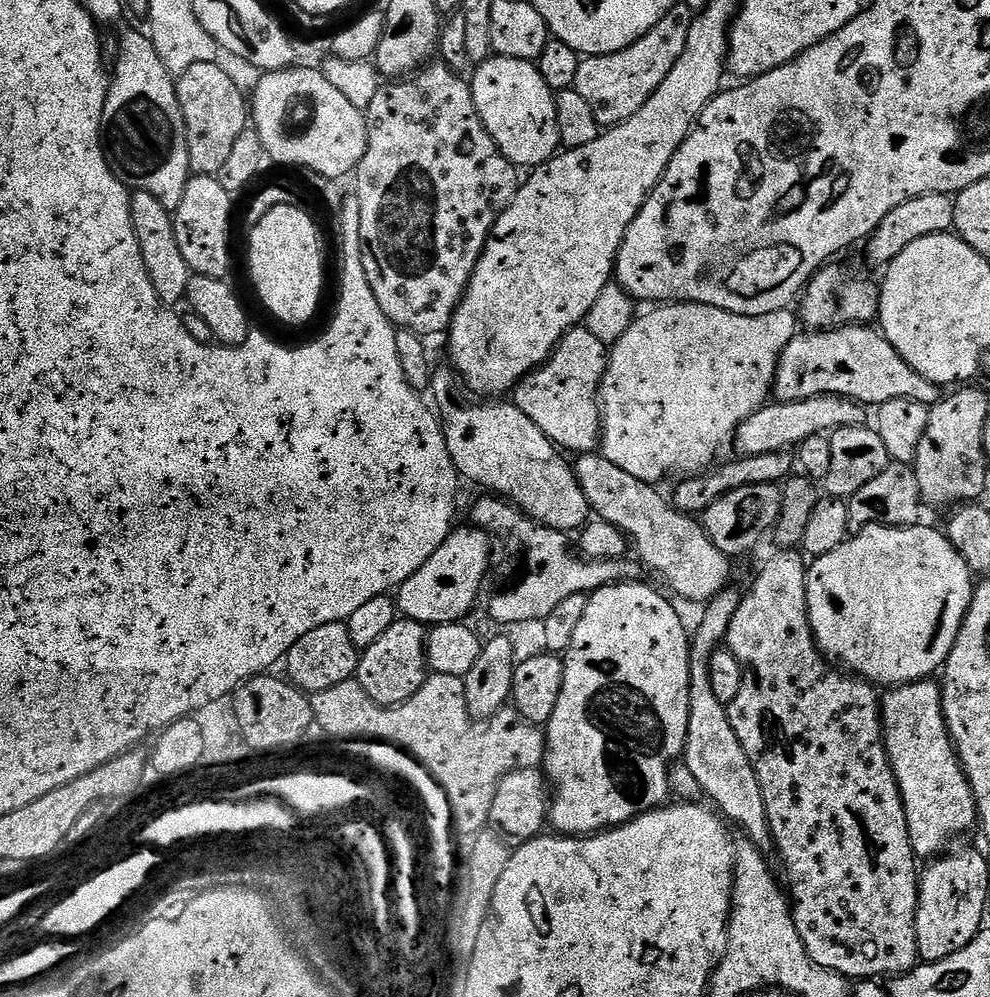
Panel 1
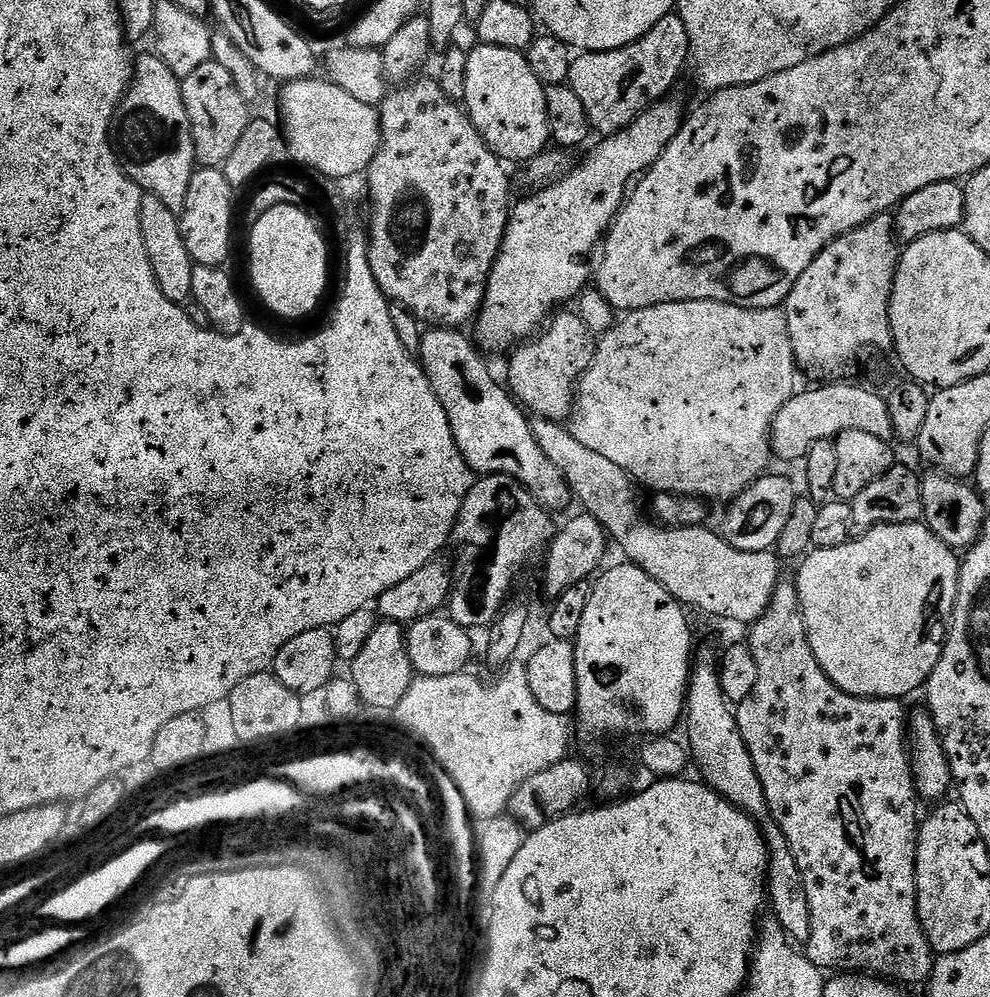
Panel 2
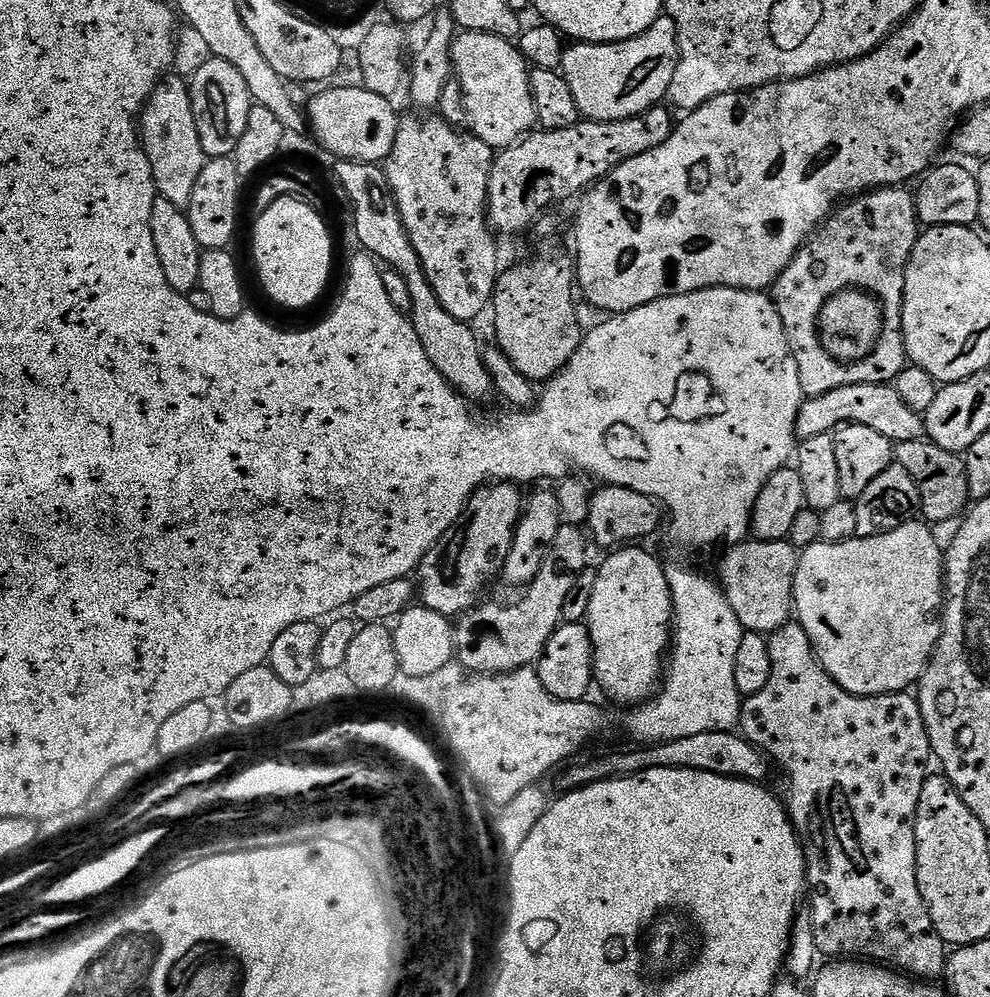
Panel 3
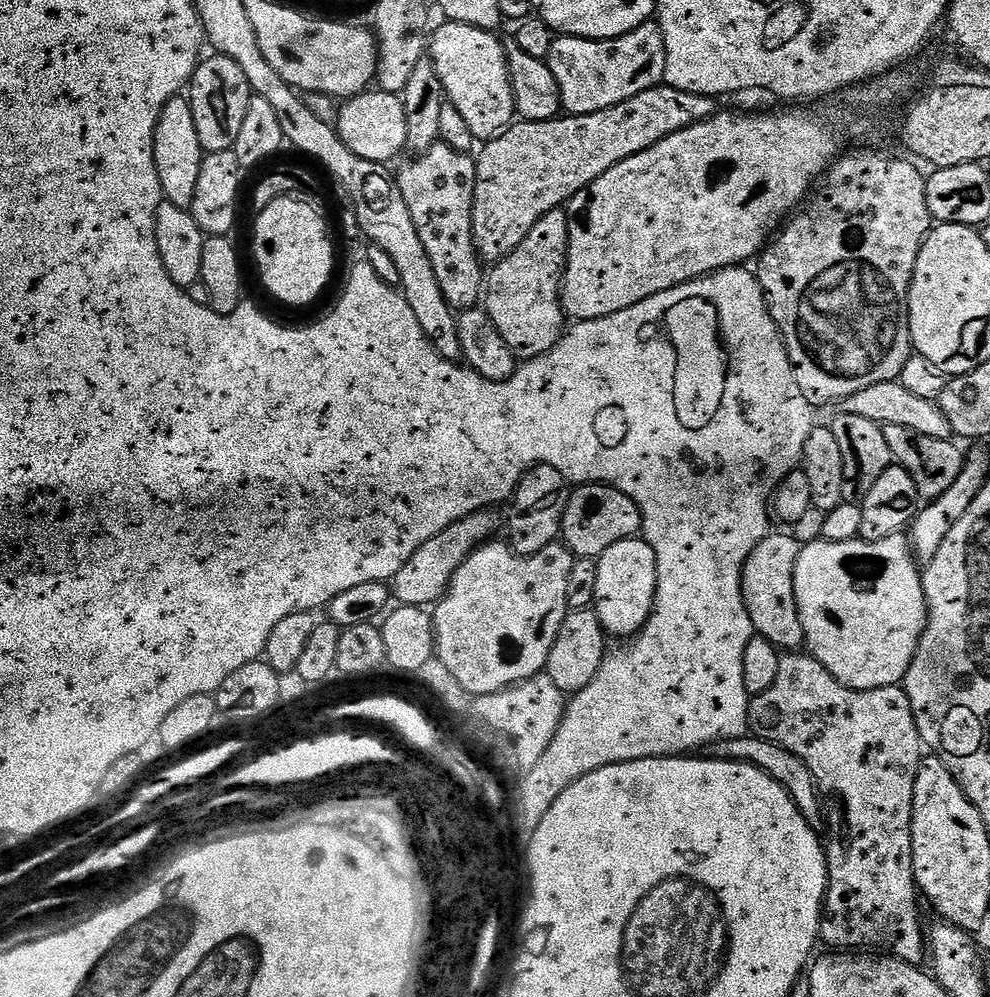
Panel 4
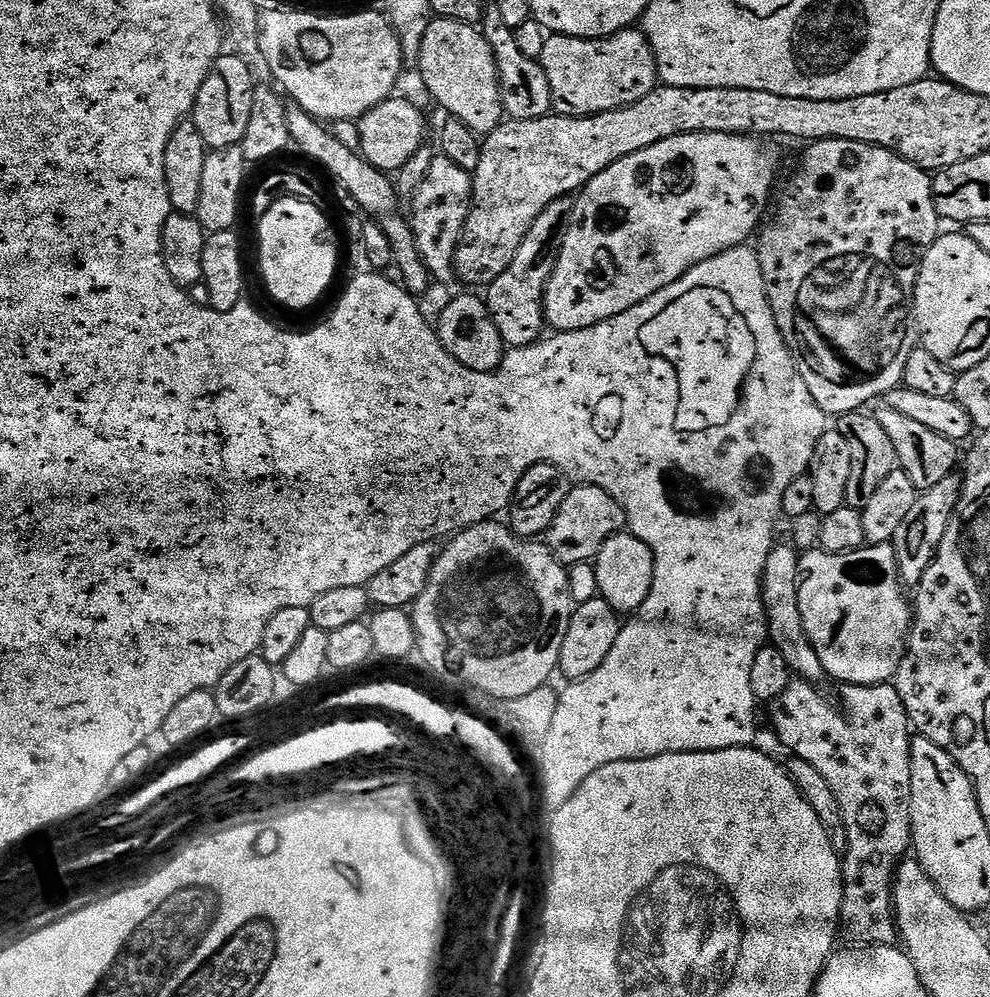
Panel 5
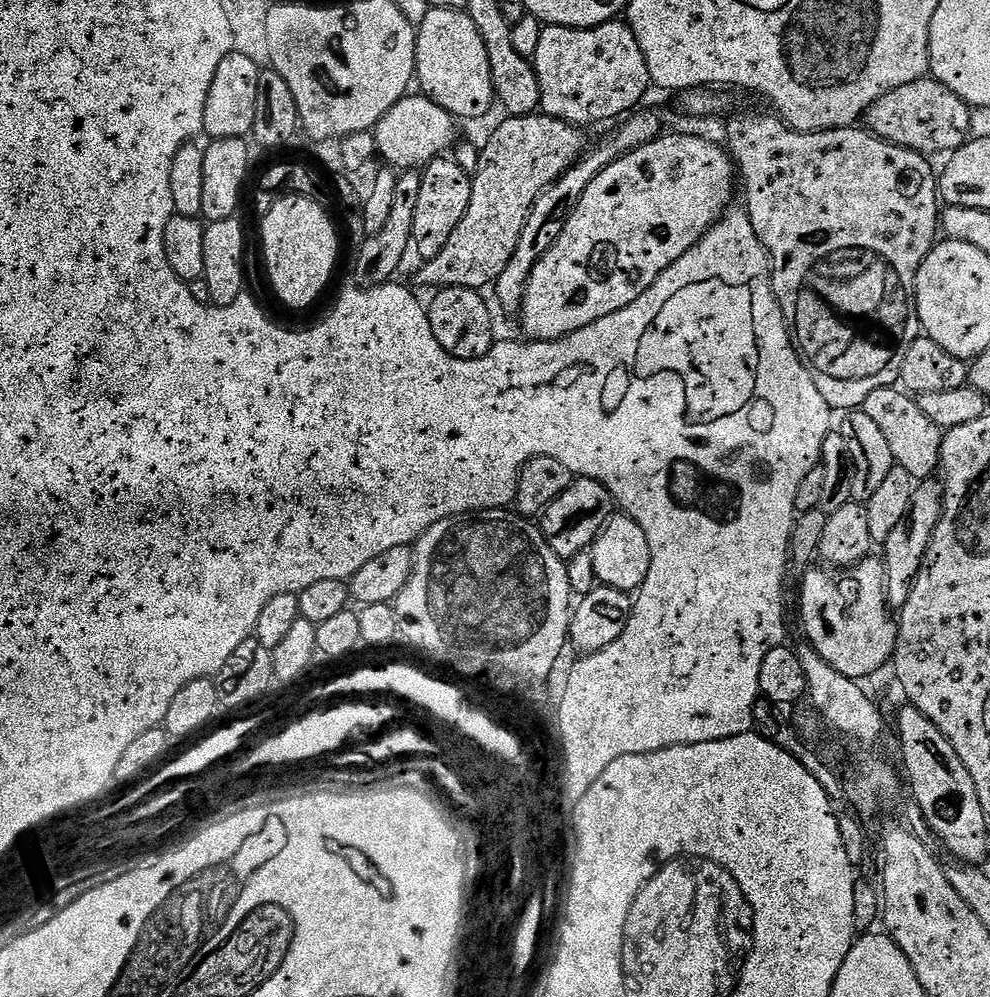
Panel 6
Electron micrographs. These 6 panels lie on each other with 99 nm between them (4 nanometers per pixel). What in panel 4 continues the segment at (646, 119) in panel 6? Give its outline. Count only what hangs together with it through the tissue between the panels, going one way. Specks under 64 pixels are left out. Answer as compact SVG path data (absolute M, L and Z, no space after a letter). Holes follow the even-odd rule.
M555 208L550 214L538 218L538 222L534 222L534 230L522 238L520 245L510 255L495 261L487 273L483 307L494 326L498 326L498 334L502 334L506 346L510 346L517 361L533 360L552 351L566 331L564 308L560 305L560 285L564 282L564 268L568 264L569 238L568 213L564 208Z

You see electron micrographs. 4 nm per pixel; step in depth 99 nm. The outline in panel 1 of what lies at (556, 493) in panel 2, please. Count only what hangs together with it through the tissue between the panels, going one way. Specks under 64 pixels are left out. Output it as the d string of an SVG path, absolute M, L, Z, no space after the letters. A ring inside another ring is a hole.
M437 367L431 373L430 396L436 399L434 408L457 473L467 483L469 480L472 484L481 484L489 493L503 496L538 524L569 534L583 528L590 519L588 499L586 494L582 494L573 465L563 460L565 457L561 449L548 440L546 434L542 434L542 430L538 430L538 426L534 426L534 422L530 422L530 418L526 418L526 414L516 408L515 403L500 404L504 402L496 398L481 398L458 382L455 371L445 368Z

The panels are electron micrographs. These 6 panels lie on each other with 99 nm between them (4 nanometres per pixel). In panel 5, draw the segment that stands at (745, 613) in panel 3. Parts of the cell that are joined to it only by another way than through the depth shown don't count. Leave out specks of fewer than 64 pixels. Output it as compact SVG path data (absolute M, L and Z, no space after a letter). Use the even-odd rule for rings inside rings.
M780 542L773 548L764 571L764 611L768 614L771 647L776 648L782 658L786 658L799 679L820 686L826 680L822 658L818 658L818 650L814 650L810 638L806 638L806 626L802 626L802 610L798 610L800 558L801 553L791 543Z

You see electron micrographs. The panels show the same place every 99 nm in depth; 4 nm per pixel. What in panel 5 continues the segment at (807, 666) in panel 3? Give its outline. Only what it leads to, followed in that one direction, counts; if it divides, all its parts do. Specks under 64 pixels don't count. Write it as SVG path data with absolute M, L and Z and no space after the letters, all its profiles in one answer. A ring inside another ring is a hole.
M799 678L793 679L790 686L786 686L786 690L782 690L782 694L778 694L778 698L771 701L770 708L772 708L772 728L776 731L776 736L785 744L786 747L792 751L791 755L797 760L805 760L810 762L810 766L814 766L817 770L822 773L823 777L826 778L827 784L831 786L834 790L834 794L838 797L838 806L842 806L842 816L846 818L846 832L848 838L848 850L843 853L842 856L842 867L844 870L844 901L842 902L842 910L840 911L840 923L842 925L843 931L846 933L848 931L849 941L855 942L857 945L863 946L866 944L891 944L895 945L898 940L898 929L896 927L896 909L892 907L892 882L896 874L897 868L900 866L900 861L905 859L909 855L912 846L912 819L910 818L910 750L912 749L912 738L914 735L914 729L909 721L908 715L906 714L906 706L902 702L902 698L898 694L895 683L889 682L886 684L861 684L859 686L848 686L843 689L844 691L844 712L839 712L826 697L820 693L821 689L815 684L809 684L807 680L802 680Z

